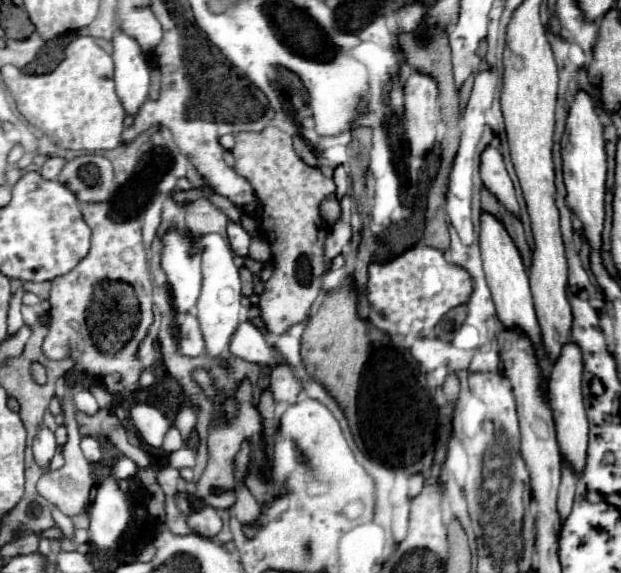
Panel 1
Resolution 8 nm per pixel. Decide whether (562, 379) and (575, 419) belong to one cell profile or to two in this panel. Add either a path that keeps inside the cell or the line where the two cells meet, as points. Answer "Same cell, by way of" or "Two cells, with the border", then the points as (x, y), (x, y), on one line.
Same cell, by way of (570, 400)

